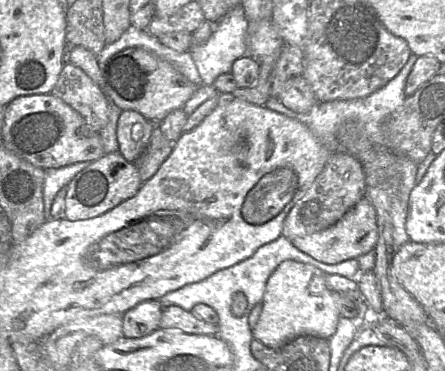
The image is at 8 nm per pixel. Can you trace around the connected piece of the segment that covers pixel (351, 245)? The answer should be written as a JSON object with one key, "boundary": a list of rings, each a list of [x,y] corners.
{"boundary":[[[364,196],[332,226],[290,241],[299,250],[326,264],[338,264],[346,260],[358,259],[374,250],[378,241],[376,210],[369,199]]]}

